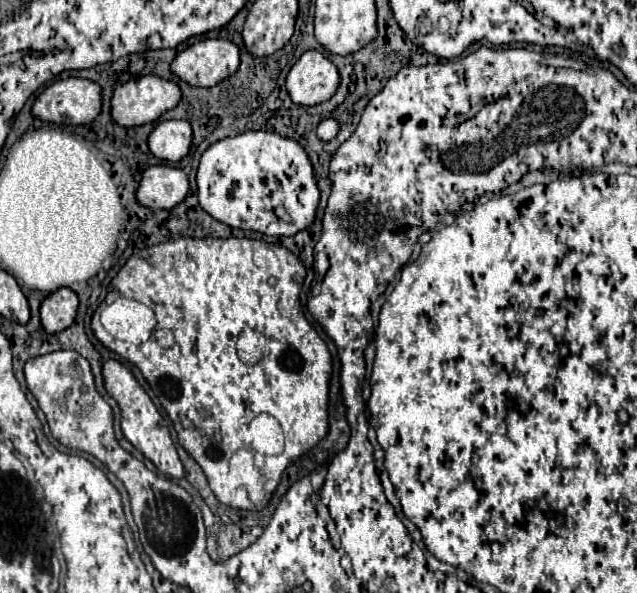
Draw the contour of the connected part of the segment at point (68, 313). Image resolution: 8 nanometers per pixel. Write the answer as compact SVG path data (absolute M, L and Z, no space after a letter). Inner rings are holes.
M59 288L53 294L49 294L41 302L41 308L39 308L41 326L45 328L45 332L55 334L55 332L69 328L75 320L77 304L79 304L79 300L77 300L75 292L69 288Z

